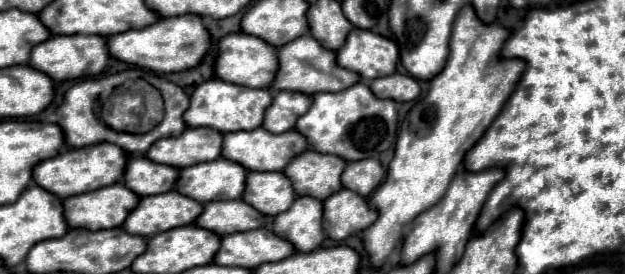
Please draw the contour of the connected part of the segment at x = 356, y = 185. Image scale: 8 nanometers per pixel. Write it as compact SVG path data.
M375 158L346 163L346 169L342 173L342 187L368 197L384 181L384 175L386 171Z

